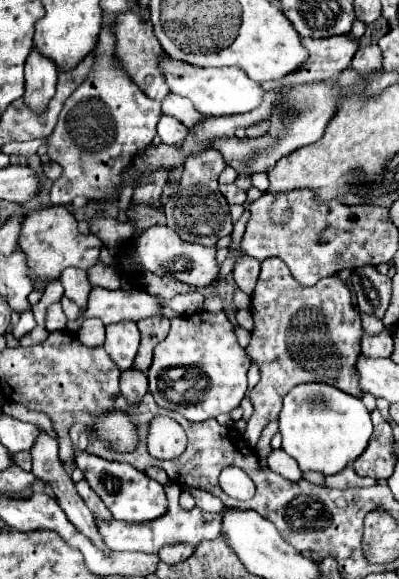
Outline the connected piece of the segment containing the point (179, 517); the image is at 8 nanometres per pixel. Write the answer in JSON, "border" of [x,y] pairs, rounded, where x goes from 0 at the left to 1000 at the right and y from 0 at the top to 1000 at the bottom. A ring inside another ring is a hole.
{"border":[[[419,834],[414,838],[414,851],[419,851],[419,865],[424,865],[424,879],[414,889],[383,896],[383,900],[363,900],[363,903],[313,903],[313,900],[238,900],[253,927],[263,931],[268,945],[283,952],[358,952],[358,955],[393,955],[404,945],[414,941],[444,941],[444,938],[469,938],[494,945],[509,934],[524,931],[544,931],[554,922],[554,886],[511,884],[499,876],[484,876],[479,883],[454,879],[449,872],[449,858],[444,858],[444,834]]]}

